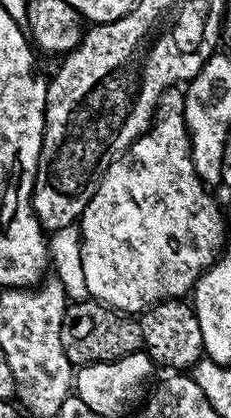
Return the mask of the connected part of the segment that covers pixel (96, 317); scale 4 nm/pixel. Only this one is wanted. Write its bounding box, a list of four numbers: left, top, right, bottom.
[60,299,143,367]

